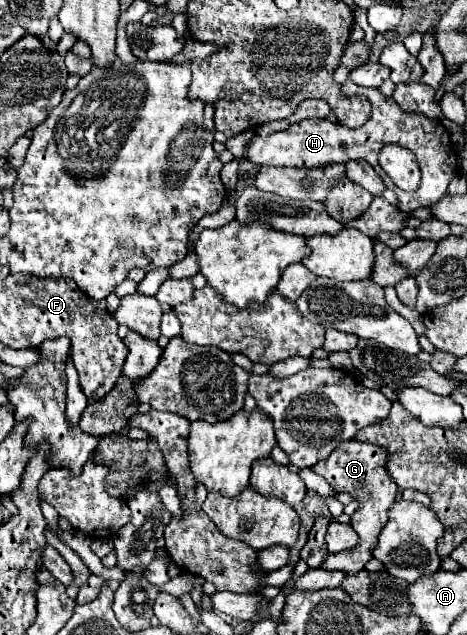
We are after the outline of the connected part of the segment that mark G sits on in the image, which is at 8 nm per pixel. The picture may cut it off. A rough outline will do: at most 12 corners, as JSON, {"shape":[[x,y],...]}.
{"shape":[[344,441],[312,467],[360,501],[358,545],[320,569],[362,571],[398,493],[388,451]]}

